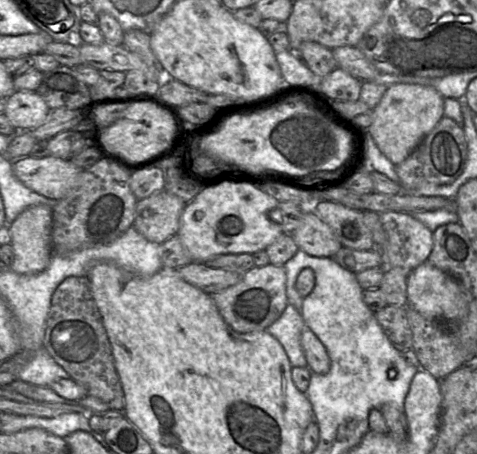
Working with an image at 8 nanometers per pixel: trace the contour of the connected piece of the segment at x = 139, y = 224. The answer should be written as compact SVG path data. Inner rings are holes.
M165 190L156 192L137 201L133 227L148 241L161 245L177 235L186 204Z

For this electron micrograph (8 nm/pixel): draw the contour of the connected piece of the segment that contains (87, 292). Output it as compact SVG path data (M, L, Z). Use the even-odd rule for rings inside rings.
M68 277L55 289L46 322L43 348L65 369L71 378L86 388L88 395L98 397L106 402L110 409L123 411L124 392L115 368L112 347L87 277Z

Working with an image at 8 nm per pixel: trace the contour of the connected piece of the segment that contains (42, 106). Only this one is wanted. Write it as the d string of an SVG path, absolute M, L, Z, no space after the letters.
M14 91L8 98L4 114L17 131L41 126L51 109L36 91Z

